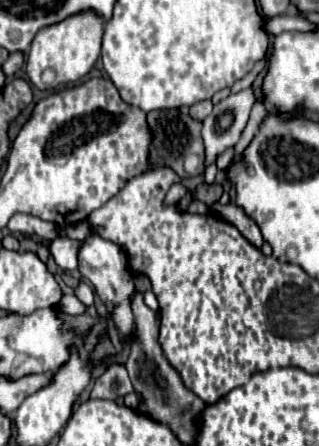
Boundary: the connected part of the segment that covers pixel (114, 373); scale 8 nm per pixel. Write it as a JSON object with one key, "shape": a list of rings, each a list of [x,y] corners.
{"shape":[[[112,364],[108,366],[108,370],[94,382],[92,388],[92,398],[106,398],[106,400],[116,400],[116,398],[124,398],[126,394],[134,392],[128,372],[122,364]]]}

